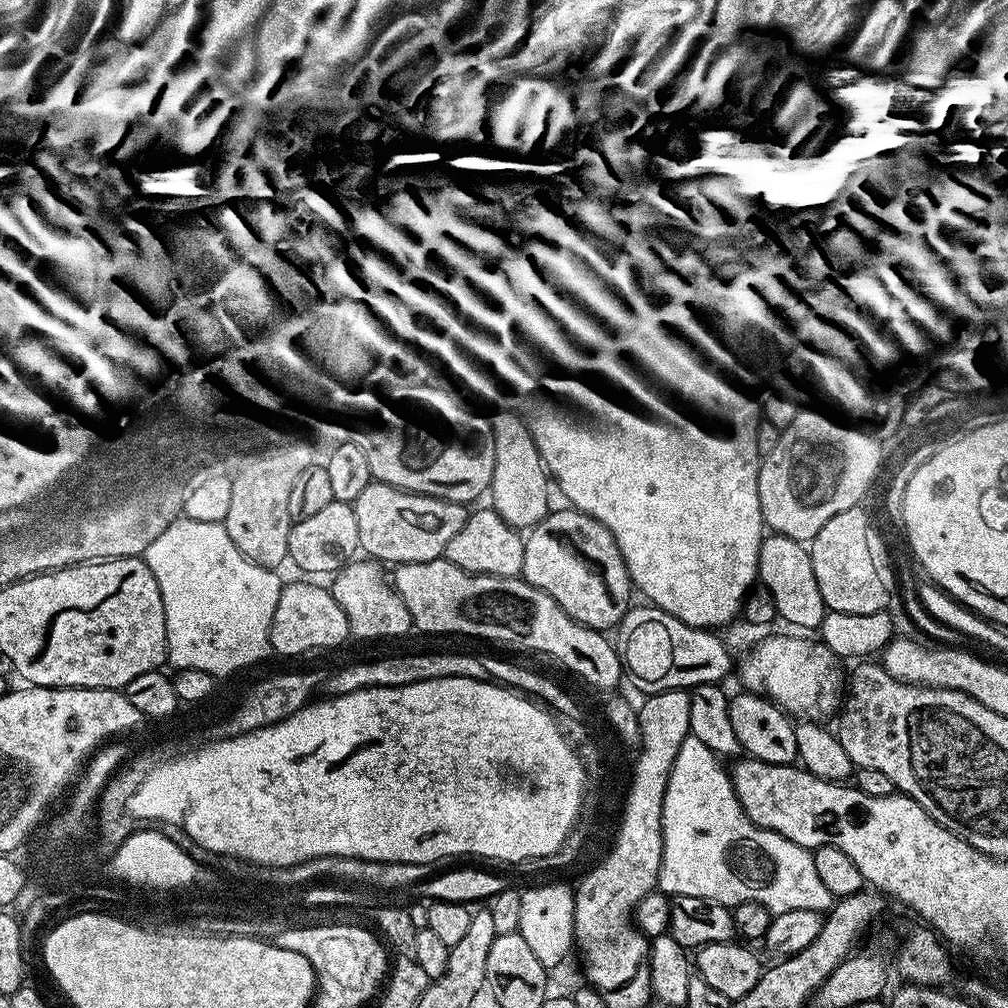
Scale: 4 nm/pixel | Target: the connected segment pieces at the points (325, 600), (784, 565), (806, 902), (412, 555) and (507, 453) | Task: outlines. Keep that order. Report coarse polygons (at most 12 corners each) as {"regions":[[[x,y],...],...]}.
{"regions":[[[300,578],[280,589],[270,648],[300,656],[350,633],[331,591]],[[768,534],[756,571],[777,617],[819,629],[826,611],[812,553]],[[691,735],[668,772],[659,891],[773,914],[834,903],[812,852],[752,824]],[[368,483],[359,551],[388,566],[441,559],[465,505]],[[491,413],[490,507],[530,530],[550,511],[550,477],[517,413]]]}

